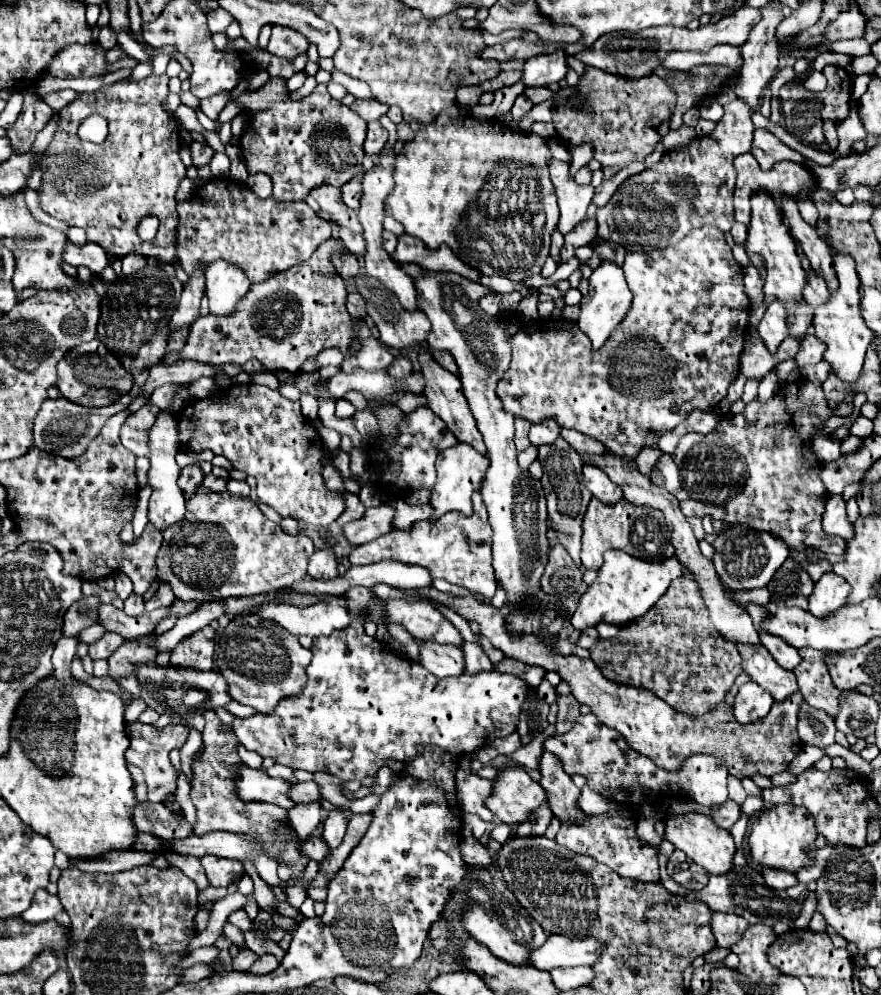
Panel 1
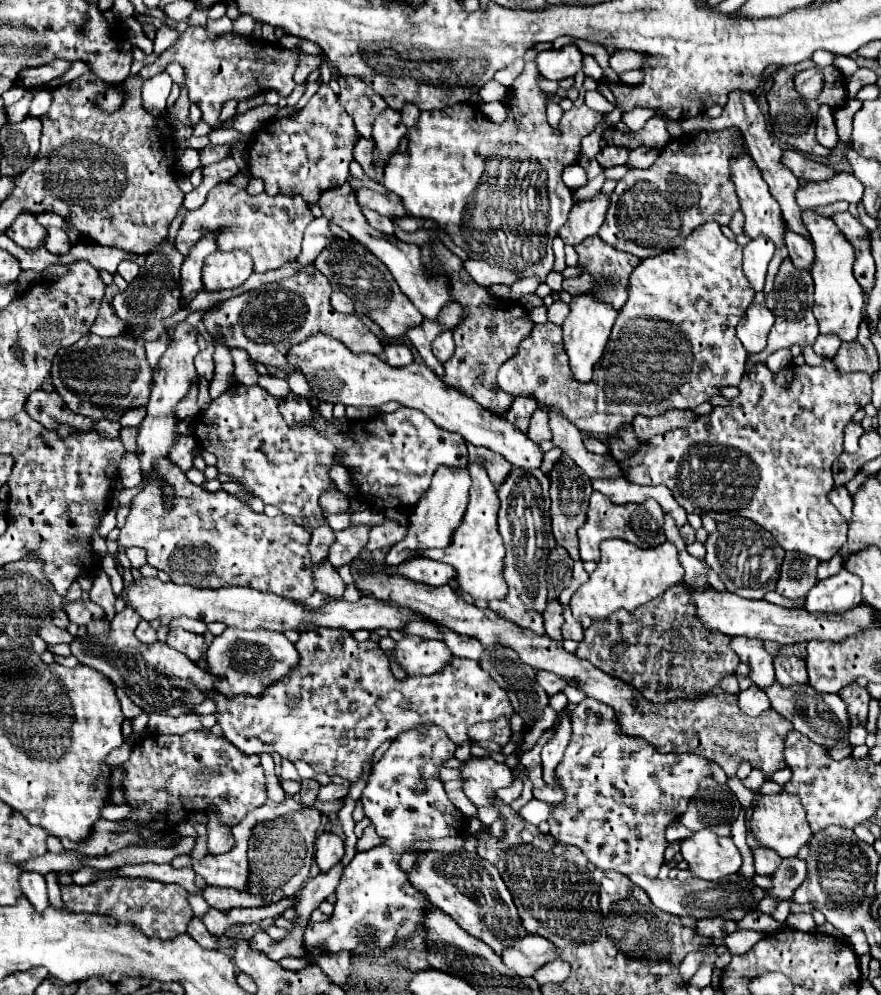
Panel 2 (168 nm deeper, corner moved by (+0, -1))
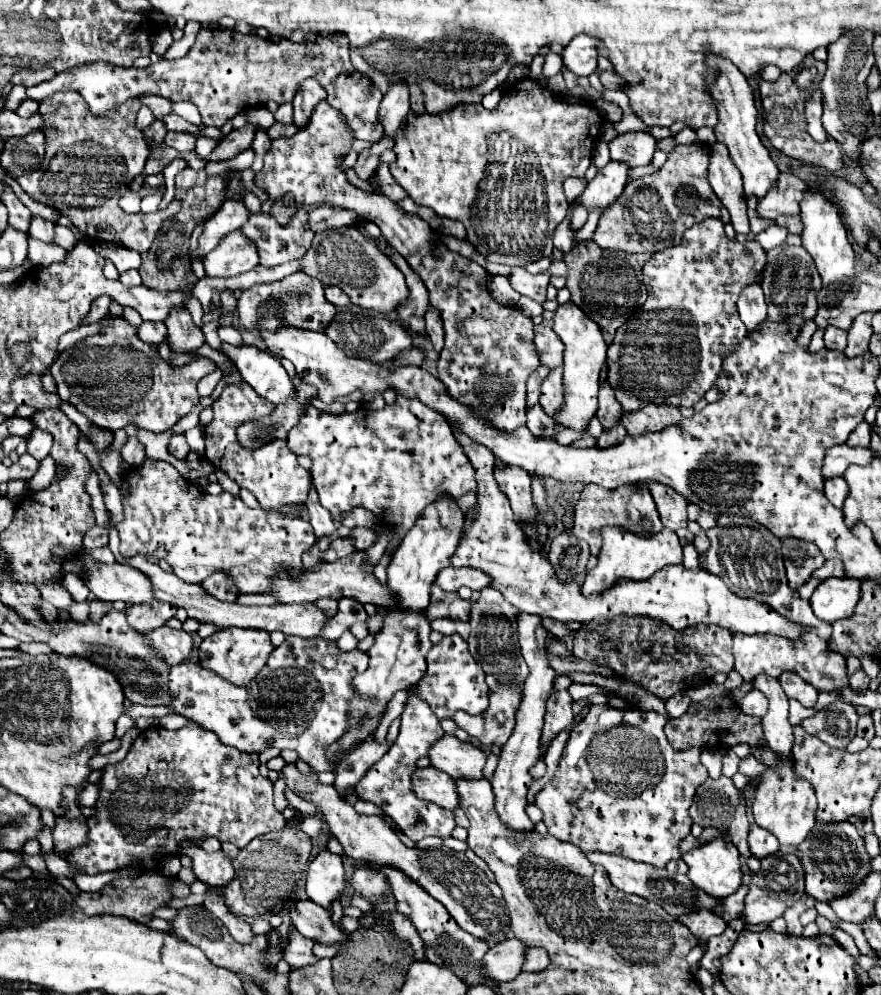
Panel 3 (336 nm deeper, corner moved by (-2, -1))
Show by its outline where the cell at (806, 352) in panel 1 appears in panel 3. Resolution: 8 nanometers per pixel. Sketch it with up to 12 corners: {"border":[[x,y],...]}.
{"border":[[839,327],[825,331],[825,347],[843,351],[847,343],[847,331]]}

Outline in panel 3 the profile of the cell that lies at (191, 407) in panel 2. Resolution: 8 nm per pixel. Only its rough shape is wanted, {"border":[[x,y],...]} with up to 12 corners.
{"border":[[123,317],[51,365],[93,425],[163,433],[207,357],[171,367]]}

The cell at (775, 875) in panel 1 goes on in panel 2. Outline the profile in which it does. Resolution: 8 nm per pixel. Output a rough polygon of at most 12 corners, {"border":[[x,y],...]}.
{"border":[[757,847],[755,873],[771,875],[779,867],[781,857],[775,851]]}

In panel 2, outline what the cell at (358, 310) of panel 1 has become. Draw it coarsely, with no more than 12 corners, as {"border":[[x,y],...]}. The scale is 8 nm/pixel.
{"border":[[333,291],[331,305],[339,313],[355,313],[343,291]]}

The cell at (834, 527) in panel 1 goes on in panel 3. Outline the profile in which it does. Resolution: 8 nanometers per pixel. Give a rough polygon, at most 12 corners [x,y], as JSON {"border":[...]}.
{"border":[[843,477],[825,479],[825,497],[843,507],[849,489]]}

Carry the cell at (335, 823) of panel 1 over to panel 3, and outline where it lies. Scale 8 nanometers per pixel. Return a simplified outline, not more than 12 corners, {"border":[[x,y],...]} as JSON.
{"border":[[323,849],[307,871],[307,897],[333,913],[343,899],[345,869]]}

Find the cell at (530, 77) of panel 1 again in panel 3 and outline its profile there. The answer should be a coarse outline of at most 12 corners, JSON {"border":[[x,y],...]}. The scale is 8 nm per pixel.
{"border":[[577,35],[563,51],[575,75],[597,69],[597,39]]}

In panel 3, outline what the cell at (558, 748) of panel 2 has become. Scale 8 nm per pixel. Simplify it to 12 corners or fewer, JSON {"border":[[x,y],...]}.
{"border":[[551,691],[541,743],[573,723],[569,691]]}

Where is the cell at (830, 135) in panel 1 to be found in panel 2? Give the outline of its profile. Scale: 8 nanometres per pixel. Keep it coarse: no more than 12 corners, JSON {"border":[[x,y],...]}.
{"border":[[821,105],[817,119],[817,141],[835,149],[833,111]]}

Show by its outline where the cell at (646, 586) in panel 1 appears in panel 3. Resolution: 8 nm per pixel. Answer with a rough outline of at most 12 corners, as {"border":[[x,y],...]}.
{"border":[[603,527],[599,563],[587,571],[583,593],[617,579],[649,579],[681,563],[675,531],[639,537]]}

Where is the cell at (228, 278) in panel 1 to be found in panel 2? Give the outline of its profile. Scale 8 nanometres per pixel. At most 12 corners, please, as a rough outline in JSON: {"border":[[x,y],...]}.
{"border":[[215,251],[205,259],[209,293],[233,289],[253,273],[245,251]]}

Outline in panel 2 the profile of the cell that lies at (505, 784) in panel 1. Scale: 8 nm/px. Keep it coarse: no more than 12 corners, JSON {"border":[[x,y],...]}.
{"border":[[471,757],[461,773],[475,807],[491,807],[513,771],[491,757]]}

